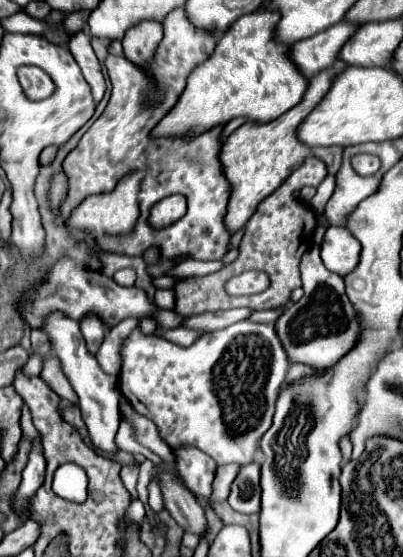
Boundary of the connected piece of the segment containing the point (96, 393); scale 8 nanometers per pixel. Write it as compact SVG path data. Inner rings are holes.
M60 311L48 313L44 317L44 325L40 327L40 331L48 337L50 347L52 347L50 355L60 361L64 375L68 377L70 385L74 387L74 391L78 395L78 405L80 405L80 411L82 411L82 419L84 419L84 423L90 431L92 443L96 447L100 447L102 451L116 451L118 447L114 443L114 437L116 437L116 431L118 431L118 425L120 425L118 377L108 375L108 373L102 371L100 363L96 361L96 357L86 347L86 341L80 333L78 321L70 319L68 315L64 315Z

